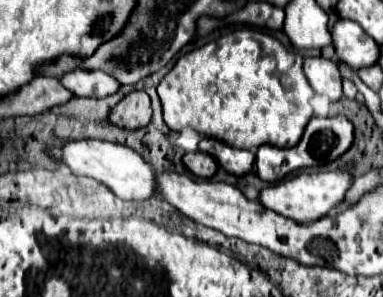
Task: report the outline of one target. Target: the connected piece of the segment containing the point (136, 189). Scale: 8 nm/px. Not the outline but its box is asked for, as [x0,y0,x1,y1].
[50,139,156,201]

